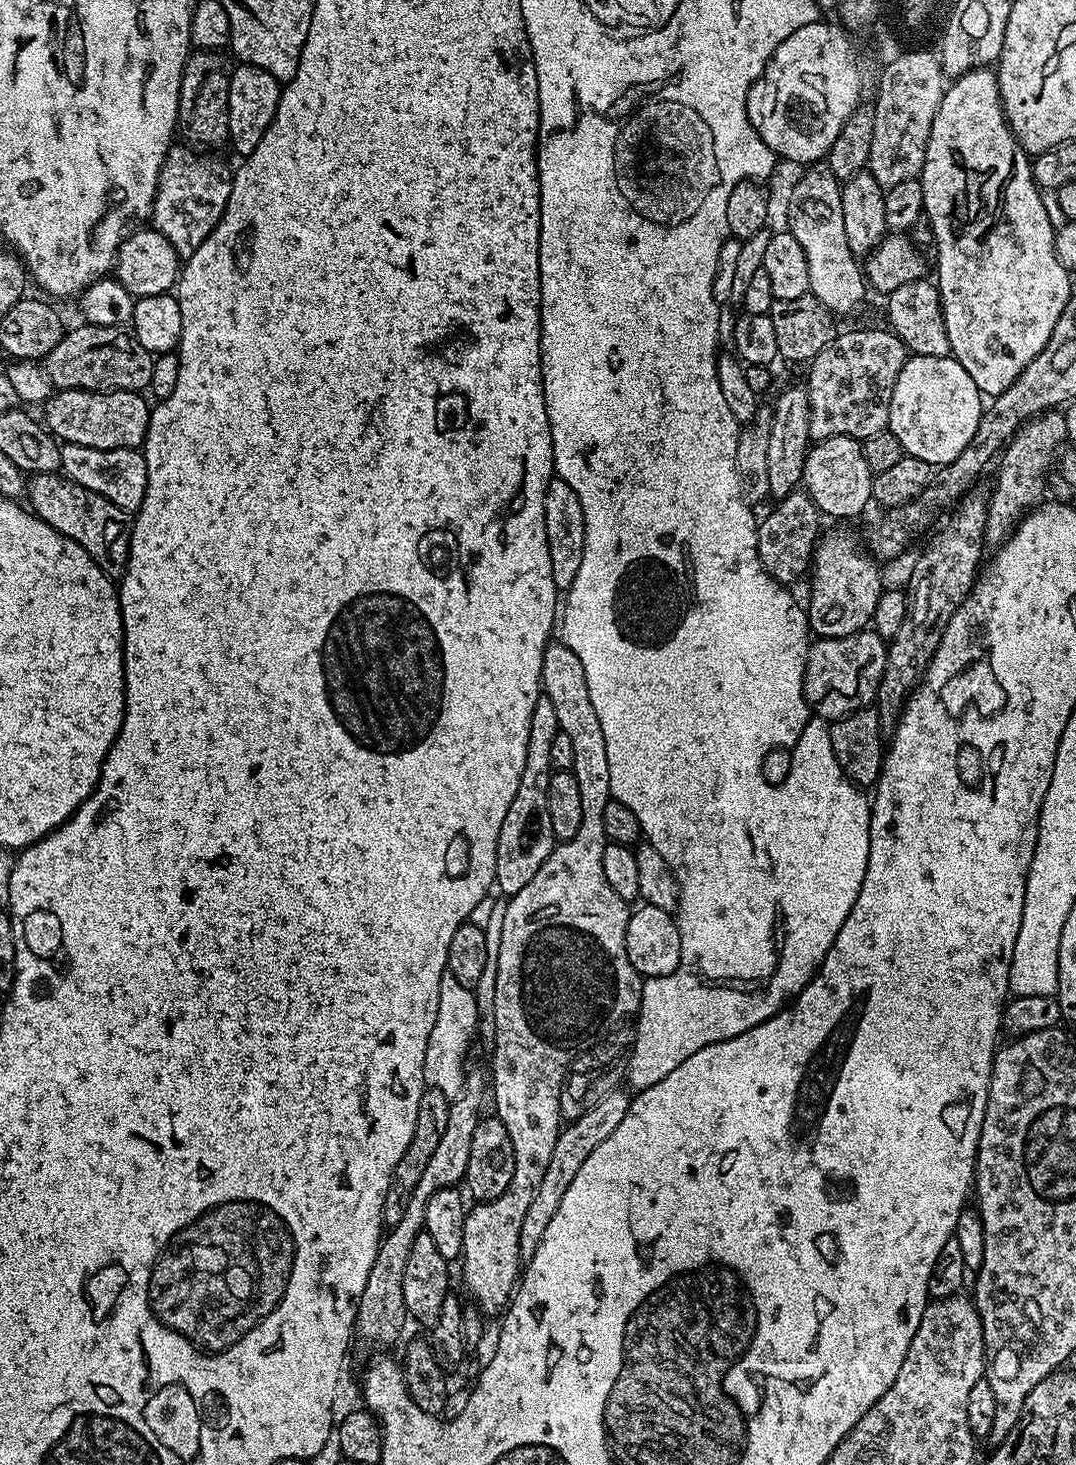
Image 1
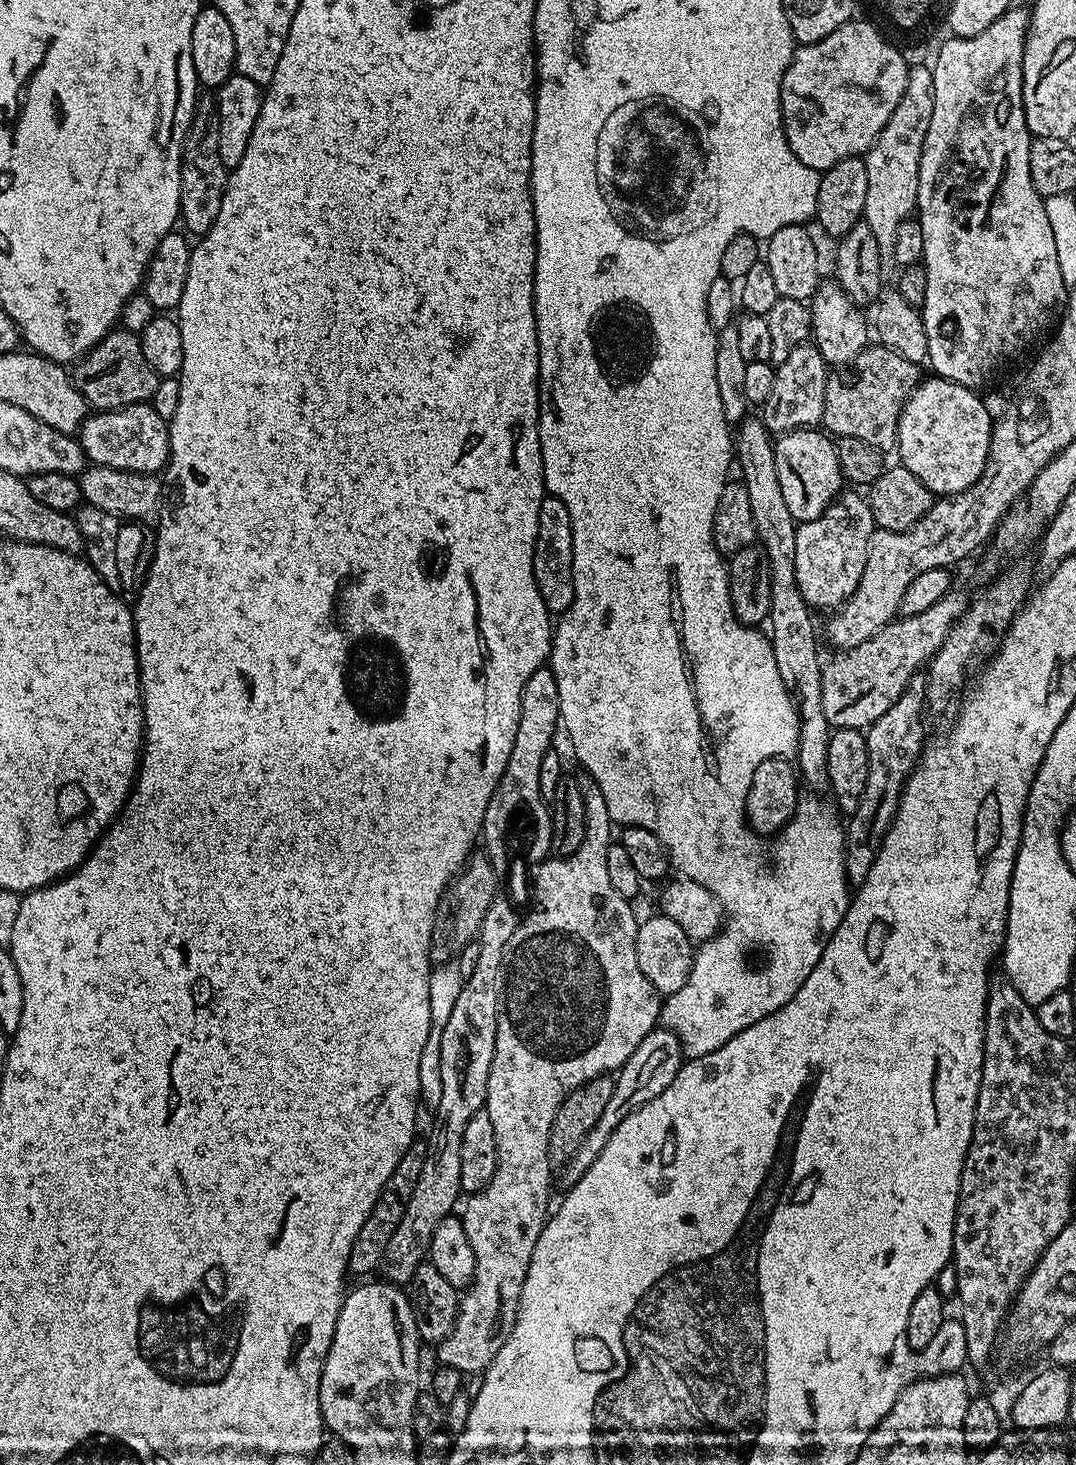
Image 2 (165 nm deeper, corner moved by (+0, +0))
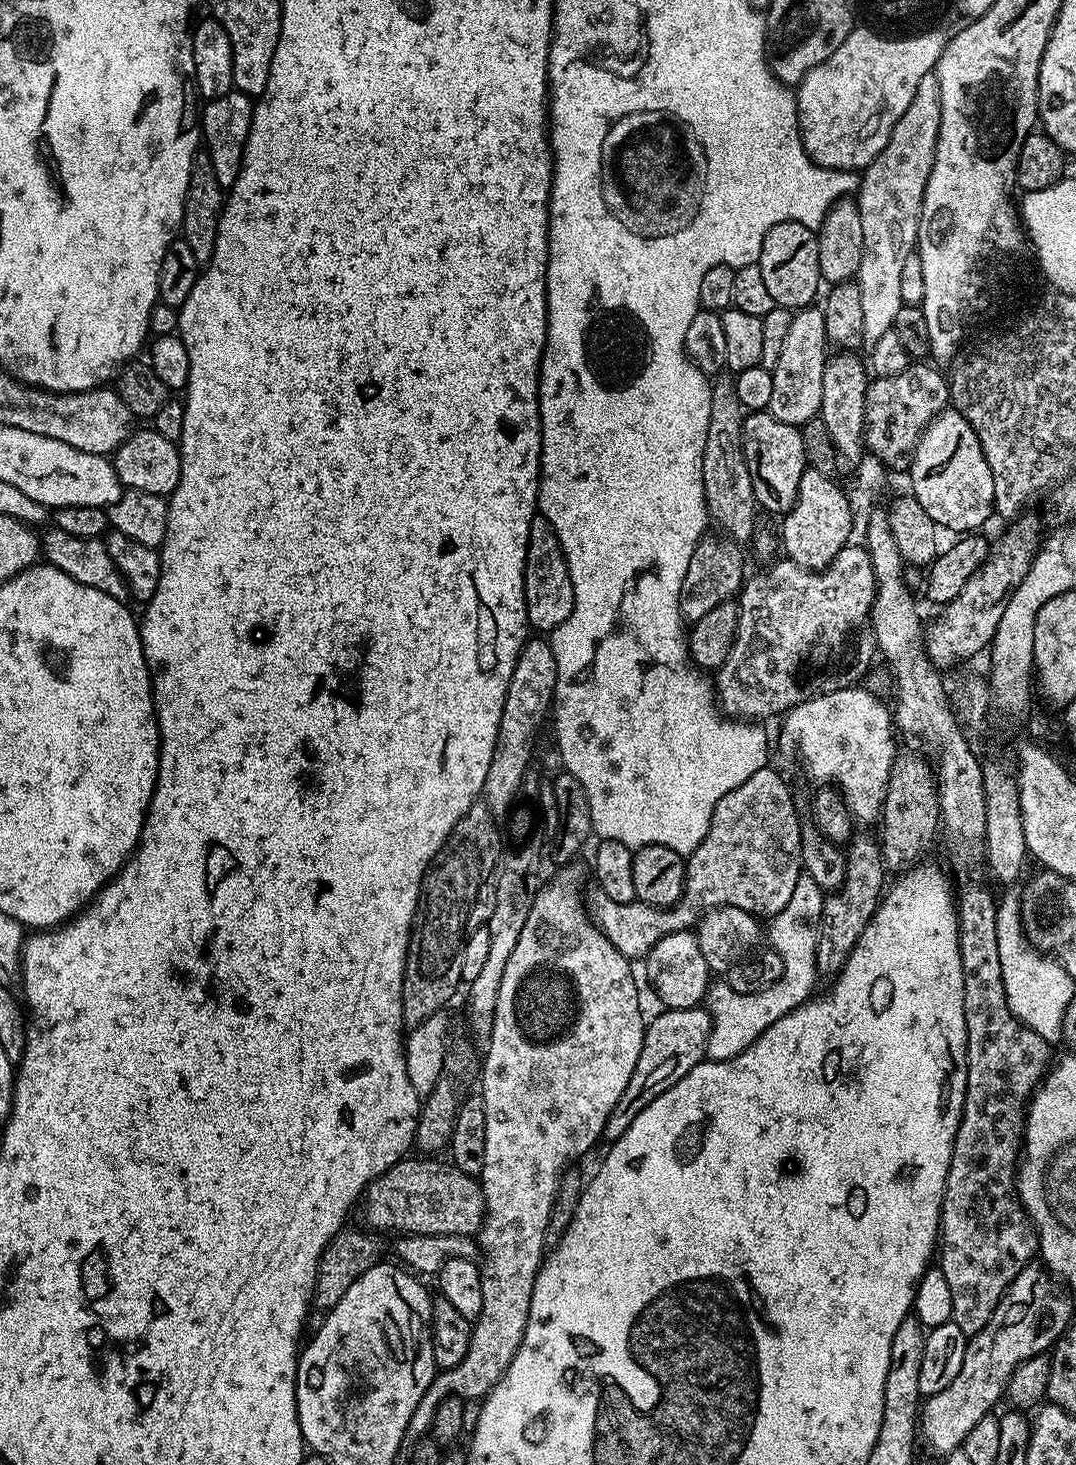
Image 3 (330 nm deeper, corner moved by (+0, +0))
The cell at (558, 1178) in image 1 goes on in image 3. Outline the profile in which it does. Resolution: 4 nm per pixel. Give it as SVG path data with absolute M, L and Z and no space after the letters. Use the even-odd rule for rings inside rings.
M704 1006L694 1008L670 1008L661 1011L661 1016L651 1017L644 1029L642 1054L638 1054L638 1066L634 1066L634 1074L630 1074L630 1082L626 1090L622 1090L622 1098L610 1110L606 1118L603 1139L611 1142L622 1138L626 1129L658 1094L670 1090L674 1082L678 1082L693 1066L705 1059L708 1046L708 1035L712 1029L712 1017Z

